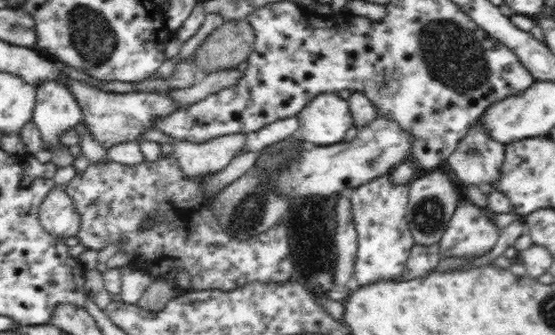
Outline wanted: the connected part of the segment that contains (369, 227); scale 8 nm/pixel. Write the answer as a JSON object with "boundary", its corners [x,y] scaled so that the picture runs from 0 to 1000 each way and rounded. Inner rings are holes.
{"boundary":[[[703,519],[674,534],[625,576],[645,696],[638,824],[647,857],[719,827],[732,806],[741,740],[748,731],[730,636],[737,603],[737,549],[710,552]]]}

